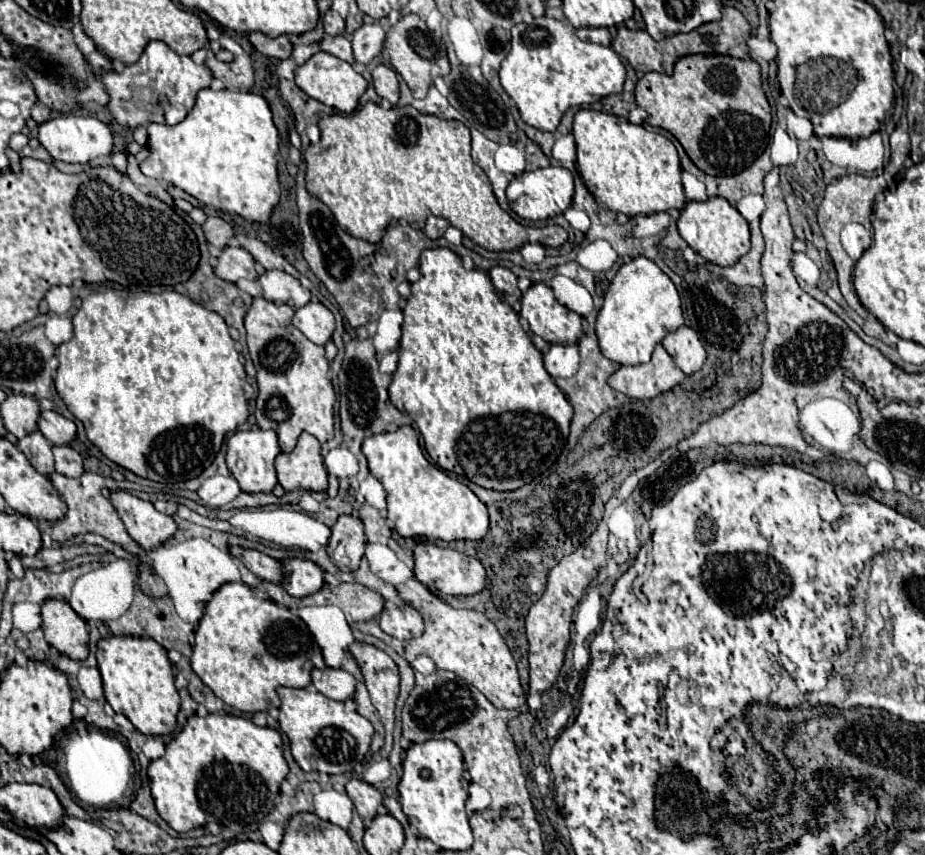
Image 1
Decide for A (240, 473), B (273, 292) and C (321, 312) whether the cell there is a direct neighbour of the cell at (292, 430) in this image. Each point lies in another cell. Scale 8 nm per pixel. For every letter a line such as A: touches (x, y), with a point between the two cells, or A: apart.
A: touches (271, 430)
B: touches (279, 302)
C: touches (303, 333)

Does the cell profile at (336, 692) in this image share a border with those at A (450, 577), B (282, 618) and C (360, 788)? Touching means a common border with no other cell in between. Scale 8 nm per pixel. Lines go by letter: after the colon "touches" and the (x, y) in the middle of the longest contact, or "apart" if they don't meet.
A: apart
B: touches (312, 670)
C: apart

